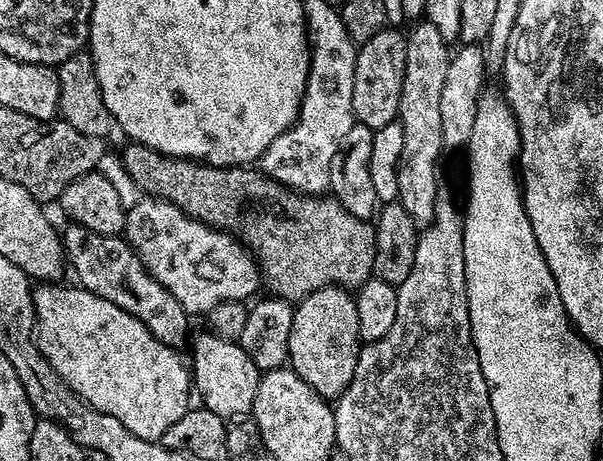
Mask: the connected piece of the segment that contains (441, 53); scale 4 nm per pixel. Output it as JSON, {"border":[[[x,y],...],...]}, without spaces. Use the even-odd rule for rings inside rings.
{"border":[[[421,19],[411,26],[412,30],[407,30],[406,36],[408,42],[406,43],[406,75],[402,79],[402,99],[400,100],[400,115],[399,123],[402,127],[402,155],[400,156],[400,162],[398,163],[398,191],[399,203],[402,207],[406,207],[407,213],[410,215],[410,219],[414,219],[414,223],[417,227],[427,227],[436,216],[434,215],[434,203],[436,202],[436,182],[438,180],[438,162],[441,160],[444,152],[444,144],[442,143],[442,87],[446,80],[446,71],[450,67],[450,59],[452,53],[450,52],[449,42],[445,41],[443,35],[439,34],[438,29],[434,27],[434,23],[430,23],[427,19]]]}

